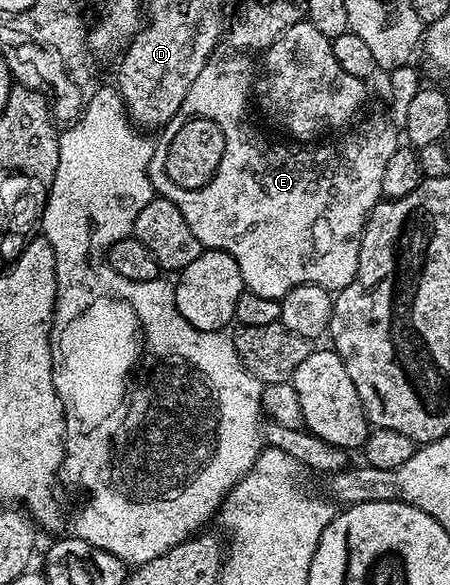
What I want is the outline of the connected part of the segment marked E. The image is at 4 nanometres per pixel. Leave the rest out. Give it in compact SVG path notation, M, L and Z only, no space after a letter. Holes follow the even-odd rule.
M220 52L209 58L194 84L190 84L190 92L186 92L186 100L182 100L182 108L178 108L175 120L159 131L148 169L153 191L174 203L182 216L186 216L186 224L190 224L190 232L198 236L201 247L234 256L247 293L281 299L295 286L306 284L325 286L329 292L338 292L343 286L349 286L358 272L360 238L364 235L369 214L381 201L382 175L390 156L394 156L398 148L398 130L382 116L357 121L356 130L349 129L349 134L338 139L333 146L292 151L284 146L271 146L252 123L252 114L248 111L248 101L254 98L254 74L252 78L252 62L248 59L251 57L244 52L227 53ZM188 116L206 116L215 119L220 127L224 126L227 151L214 184L181 192L164 174L164 154L168 137L178 127L176 121Z

